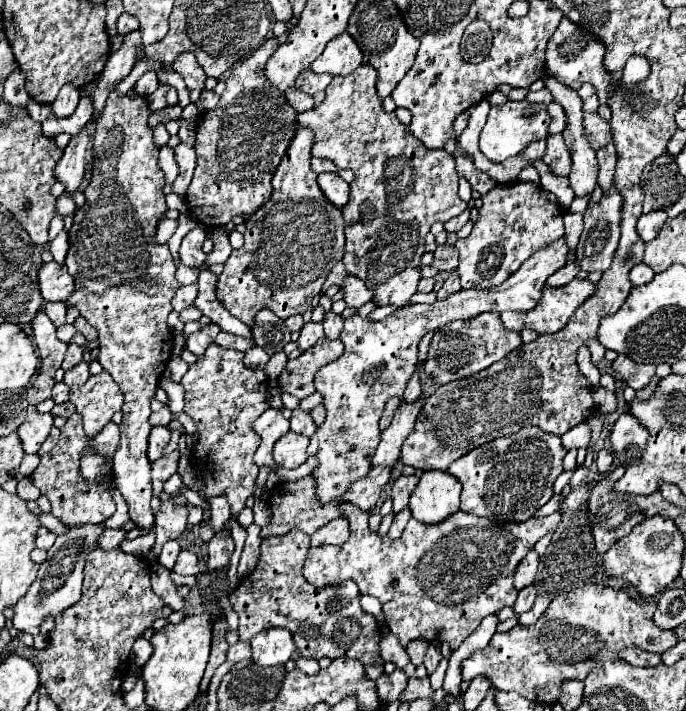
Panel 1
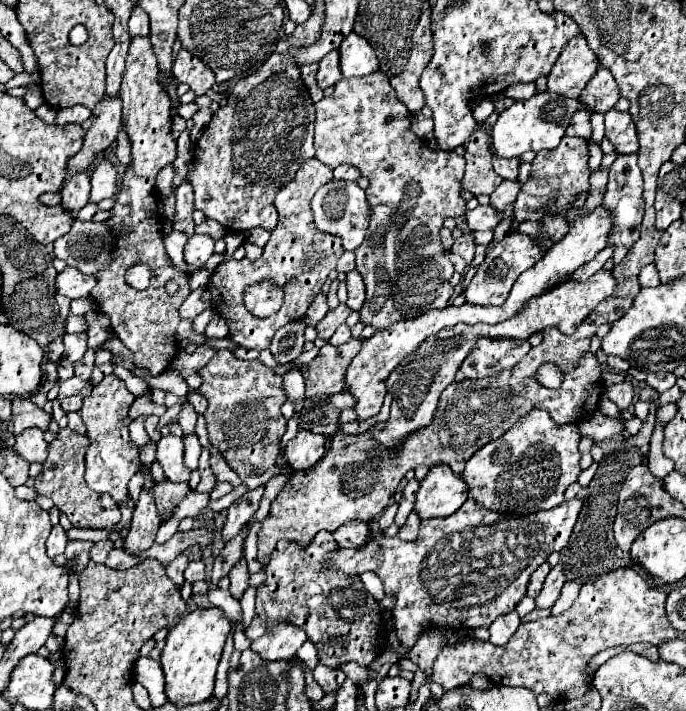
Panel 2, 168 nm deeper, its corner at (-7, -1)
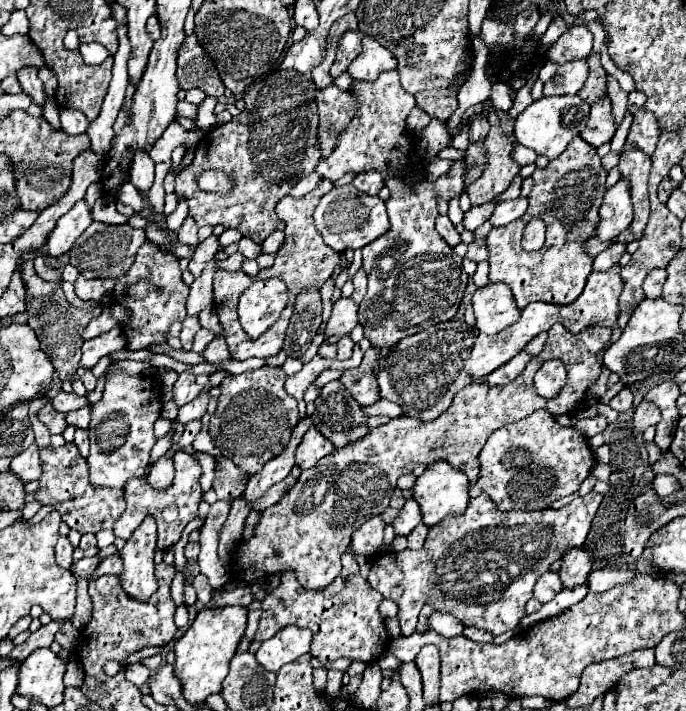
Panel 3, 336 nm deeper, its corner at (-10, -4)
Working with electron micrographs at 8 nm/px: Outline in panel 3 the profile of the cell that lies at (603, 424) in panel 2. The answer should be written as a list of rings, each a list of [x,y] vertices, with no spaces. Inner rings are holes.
[[[644,400],[644,402],[640,402],[640,406],[634,412],[634,428],[640,430],[640,432],[644,432],[648,426],[658,424],[660,418],[662,418],[660,416],[660,408],[654,402]]]

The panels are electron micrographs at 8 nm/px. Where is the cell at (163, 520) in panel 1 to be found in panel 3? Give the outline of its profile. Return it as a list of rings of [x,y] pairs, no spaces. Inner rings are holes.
[[[160,456],[150,472],[148,472],[148,482],[154,486],[154,488],[166,488],[172,484],[172,478],[174,478],[174,462],[172,458],[168,456]]]

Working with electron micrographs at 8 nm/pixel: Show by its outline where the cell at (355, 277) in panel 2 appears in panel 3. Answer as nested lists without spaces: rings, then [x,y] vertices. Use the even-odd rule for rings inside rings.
[[[360,268],[354,276],[352,276],[352,284],[354,284],[354,294],[352,294],[352,300],[356,304],[362,302],[364,294],[366,294],[366,272]]]

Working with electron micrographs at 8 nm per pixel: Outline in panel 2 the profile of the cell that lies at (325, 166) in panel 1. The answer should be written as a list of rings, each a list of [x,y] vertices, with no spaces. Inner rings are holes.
[[[339,165],[339,167],[335,167],[333,169],[333,175],[337,177],[337,179],[349,179],[349,181],[357,181],[359,179],[359,171],[353,167],[353,165]]]

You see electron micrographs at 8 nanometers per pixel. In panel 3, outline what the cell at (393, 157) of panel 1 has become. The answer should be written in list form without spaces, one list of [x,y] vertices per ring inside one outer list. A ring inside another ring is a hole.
[[[396,70],[380,74],[376,82],[354,82],[350,90],[360,102],[356,118],[348,130],[340,134],[332,158],[322,158],[316,172],[328,180],[338,180],[344,174],[358,170],[386,170],[388,164],[398,168],[396,174],[386,178],[386,186],[392,192],[390,200],[386,200],[392,226],[388,234],[362,248],[362,268],[368,274],[368,292],[358,308],[358,322],[364,328],[364,338],[368,338],[374,348],[392,348],[408,334],[452,320],[462,302],[468,274],[462,272],[462,258],[456,256],[436,232],[434,220],[438,218],[438,198],[450,200],[454,194],[464,192],[464,162],[456,160],[450,172],[436,182],[416,180],[416,172],[420,172],[422,164],[416,164],[420,156],[404,122],[416,106],[416,100],[400,86]]]

